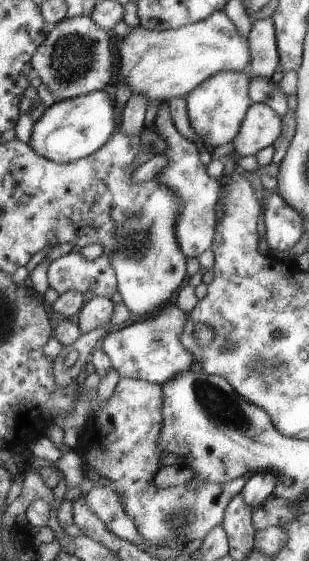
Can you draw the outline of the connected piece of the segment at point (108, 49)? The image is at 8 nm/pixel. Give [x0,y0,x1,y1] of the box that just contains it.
[33,16,116,103]

